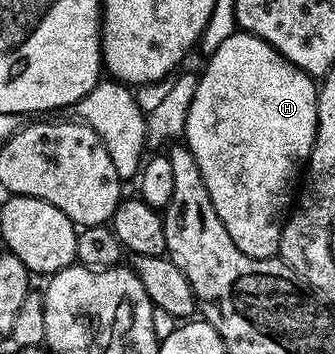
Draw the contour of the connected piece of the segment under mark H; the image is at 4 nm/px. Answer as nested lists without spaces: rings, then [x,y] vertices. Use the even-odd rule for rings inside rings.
[[[236,30],[223,45],[220,45],[216,51],[208,56],[207,61],[209,61],[209,64],[206,65],[205,72],[200,72],[199,75],[198,89],[196,89],[194,95],[196,102],[193,104],[192,110],[187,113],[187,130],[183,135],[183,143],[194,155],[195,161],[199,165],[199,173],[203,173],[203,181],[207,185],[211,205],[215,205],[215,213],[219,217],[219,221],[223,221],[223,229],[227,229],[227,233],[231,233],[231,241],[235,241],[235,245],[239,245],[239,249],[243,253],[247,253],[247,257],[272,259],[281,250],[281,230],[285,228],[285,220],[294,206],[295,188],[298,186],[299,176],[308,164],[310,153],[313,152],[313,142],[317,136],[318,84],[303,69],[291,65],[291,61],[284,59],[270,43],[255,37],[250,31]],[[256,199],[257,219],[231,219],[228,213],[225,212],[224,203],[233,207],[236,203],[253,203]]]

